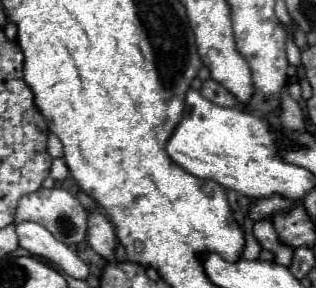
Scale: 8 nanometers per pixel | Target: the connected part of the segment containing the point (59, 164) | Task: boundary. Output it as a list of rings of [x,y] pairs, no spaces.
[[[62,157],[54,159],[52,169],[50,169],[50,177],[52,177],[52,179],[56,179],[56,181],[62,181],[62,179],[66,179],[68,175],[70,175],[70,171],[68,171],[68,167],[66,167],[64,159],[62,159]]]

